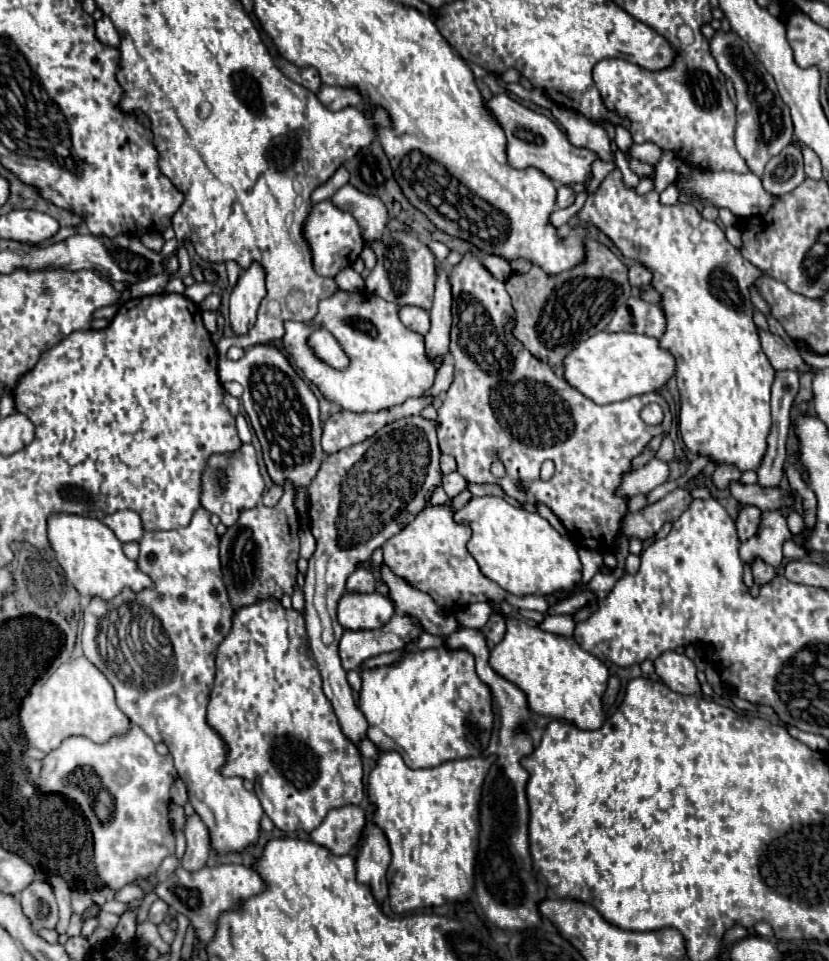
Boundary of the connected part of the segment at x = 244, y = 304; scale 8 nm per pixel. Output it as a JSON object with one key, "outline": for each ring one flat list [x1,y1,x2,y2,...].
{"outline":[[253,263,247,271,239,275,239,281,231,293,229,303,229,323,237,337,247,335,257,317,257,307,265,297,265,271,261,265]]}

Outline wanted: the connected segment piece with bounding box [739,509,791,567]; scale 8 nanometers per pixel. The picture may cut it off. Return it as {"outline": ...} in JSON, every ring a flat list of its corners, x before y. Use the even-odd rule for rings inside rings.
{"outline":[[779,509,763,511,763,521,759,523,759,533,755,533,755,537,741,543,739,557,747,563,751,563,753,557,761,557,765,563,779,567,783,561,781,547,789,539,791,539,791,531,787,527,783,513]]}

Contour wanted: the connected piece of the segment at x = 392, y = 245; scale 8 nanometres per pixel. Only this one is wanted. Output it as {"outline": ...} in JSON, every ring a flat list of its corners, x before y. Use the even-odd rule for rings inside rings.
{"outline":[[387,231,377,243,369,243,369,247,377,253,377,265,365,281,367,291,397,305,415,305,429,311,433,305,435,285,435,255,431,249,405,231]]}

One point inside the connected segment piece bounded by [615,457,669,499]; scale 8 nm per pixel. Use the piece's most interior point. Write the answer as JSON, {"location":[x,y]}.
{"location":[640,482]}

